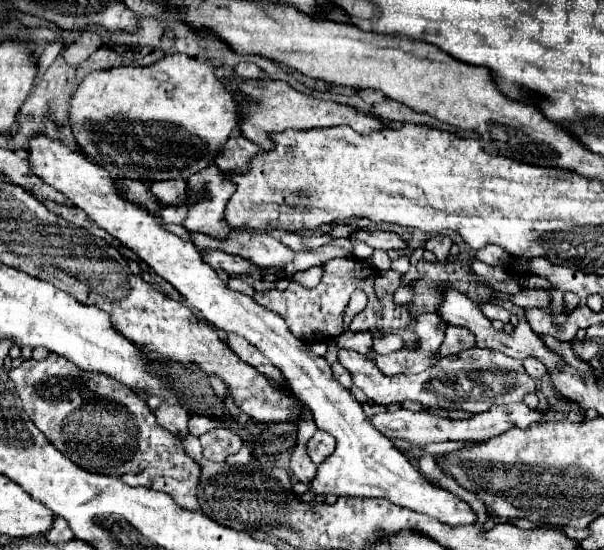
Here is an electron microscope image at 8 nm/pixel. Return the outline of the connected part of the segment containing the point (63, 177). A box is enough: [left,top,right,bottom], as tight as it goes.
[29,135,477,527]

